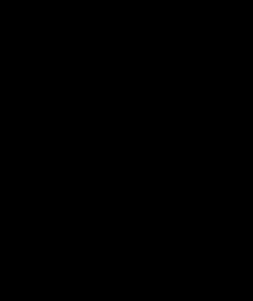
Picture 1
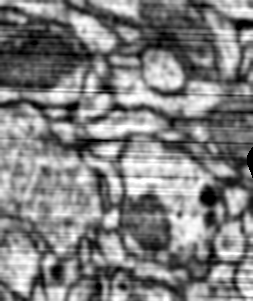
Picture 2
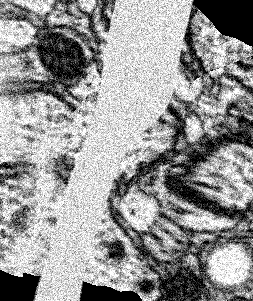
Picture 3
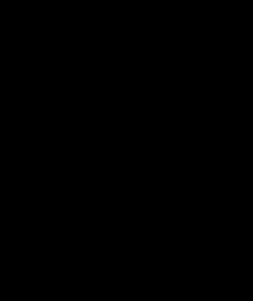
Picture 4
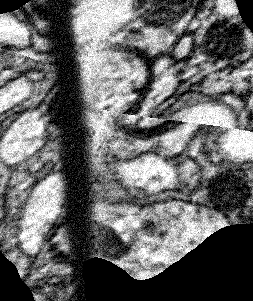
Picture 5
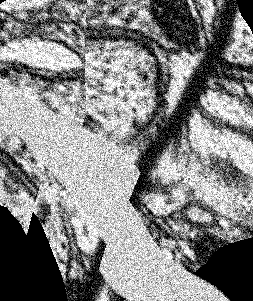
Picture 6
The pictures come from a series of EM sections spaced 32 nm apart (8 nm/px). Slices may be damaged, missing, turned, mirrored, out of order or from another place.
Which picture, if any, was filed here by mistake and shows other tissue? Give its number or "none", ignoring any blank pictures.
2

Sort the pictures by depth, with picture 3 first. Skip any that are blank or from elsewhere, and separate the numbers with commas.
3, 5, 6

